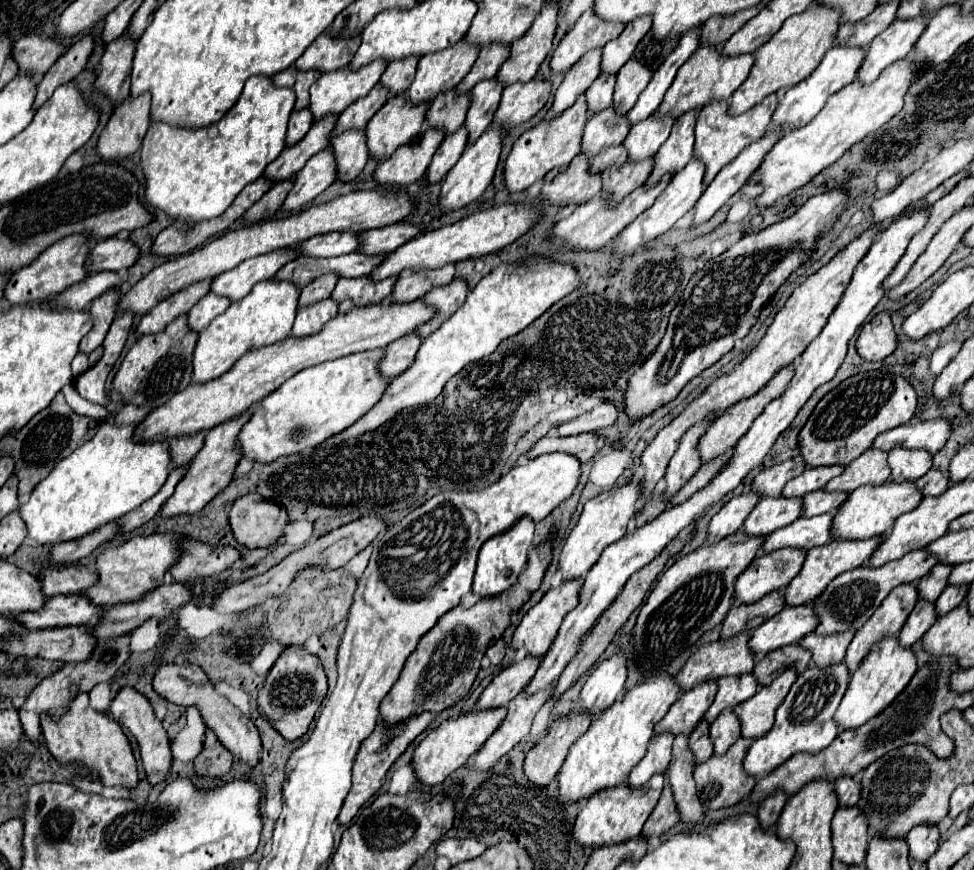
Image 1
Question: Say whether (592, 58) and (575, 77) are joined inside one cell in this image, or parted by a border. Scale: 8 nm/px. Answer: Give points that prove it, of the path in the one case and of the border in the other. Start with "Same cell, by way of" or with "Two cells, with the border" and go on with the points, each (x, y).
Same cell, by way of (585, 67)

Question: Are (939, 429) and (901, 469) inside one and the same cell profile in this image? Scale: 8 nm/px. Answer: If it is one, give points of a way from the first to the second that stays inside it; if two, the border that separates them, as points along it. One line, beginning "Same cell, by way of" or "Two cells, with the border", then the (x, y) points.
Two cells, with the border (888, 453), (890, 453), (890, 450), (893, 450), (894, 448), (905, 448), (910, 450), (924, 449), (926, 450), (926, 452), (929, 452), (933, 457)

